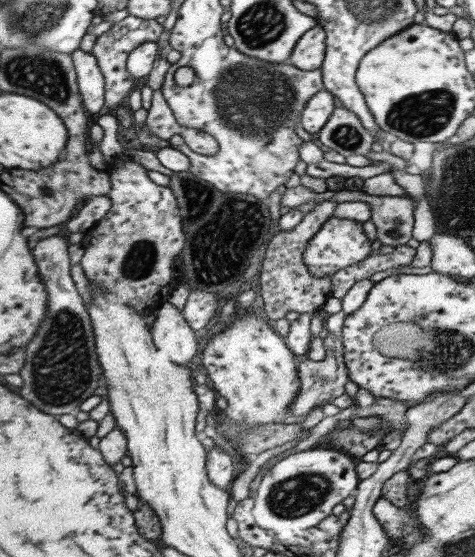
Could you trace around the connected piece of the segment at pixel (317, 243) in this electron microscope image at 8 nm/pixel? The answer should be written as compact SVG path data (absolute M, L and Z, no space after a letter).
M331 216L321 226L321 230L315 234L315 238L307 244L303 259L308 266L309 273L319 278L327 275L331 276L340 268L357 264L372 252L371 242L367 240L365 233L363 233L361 223Z

